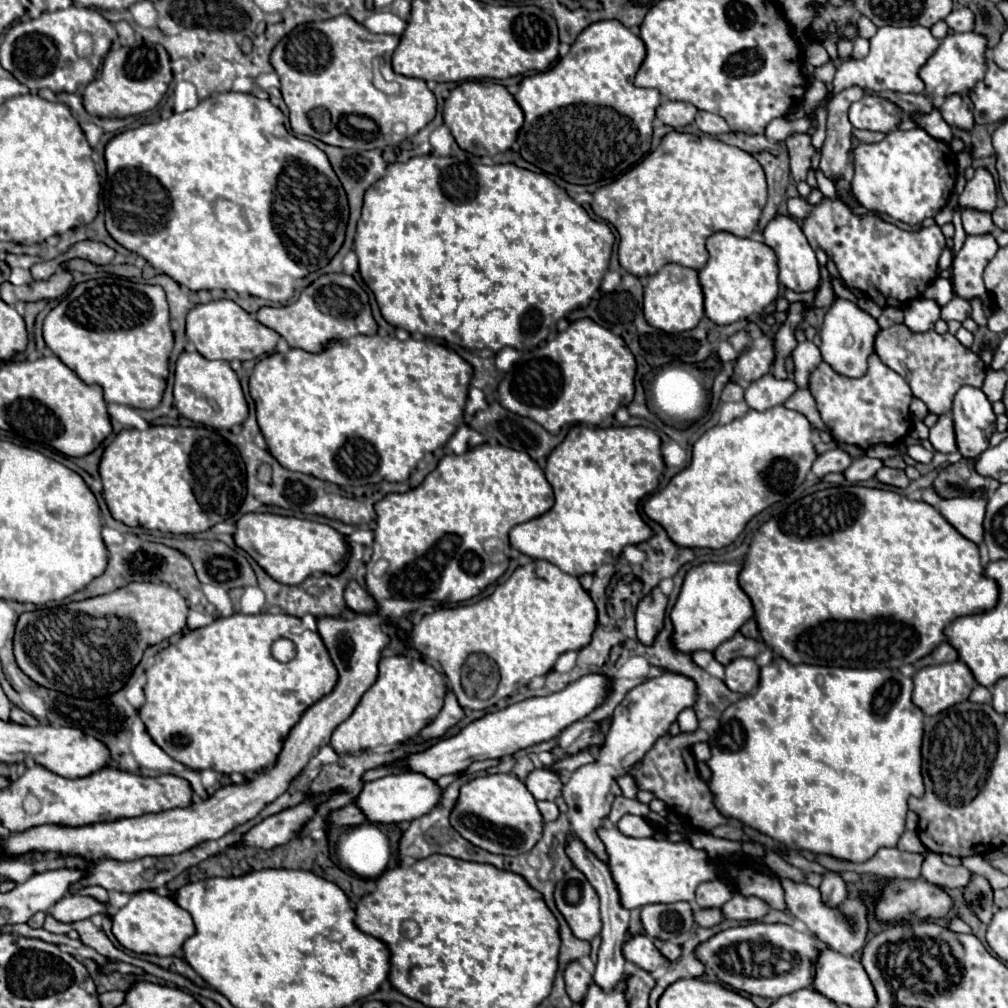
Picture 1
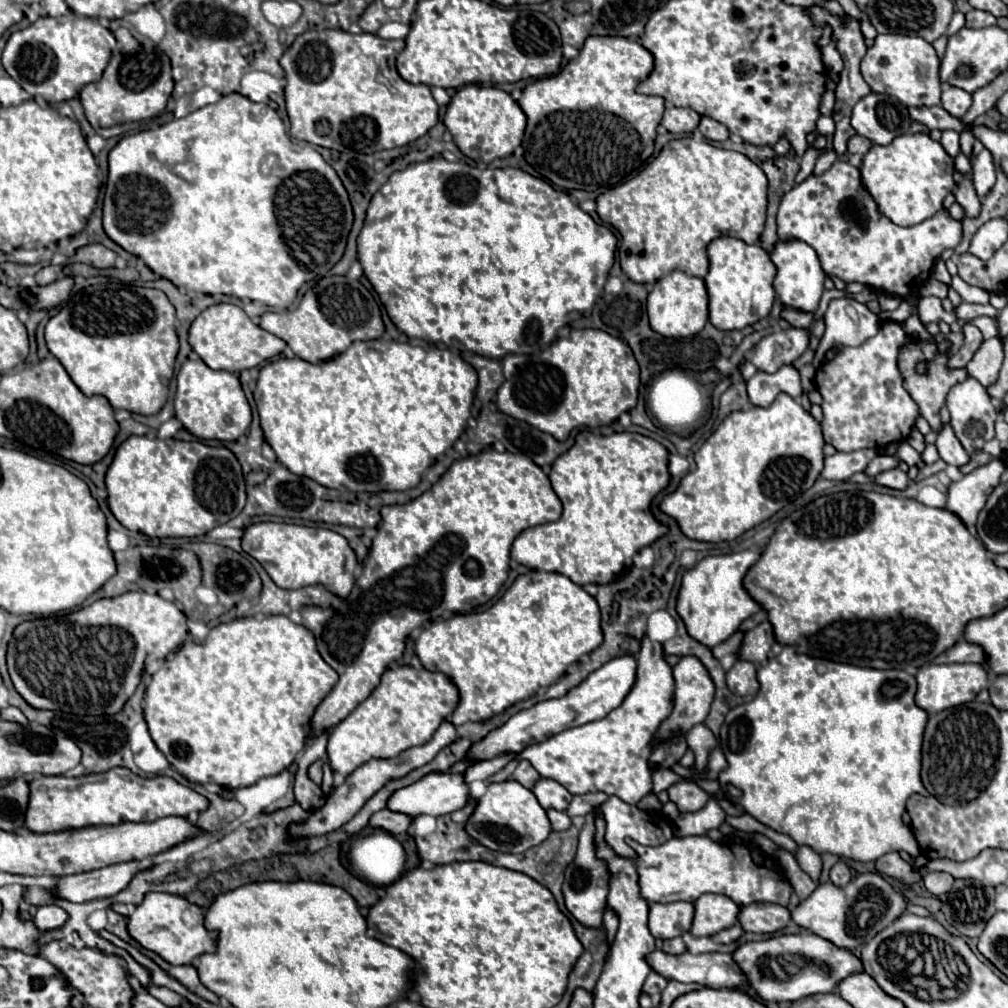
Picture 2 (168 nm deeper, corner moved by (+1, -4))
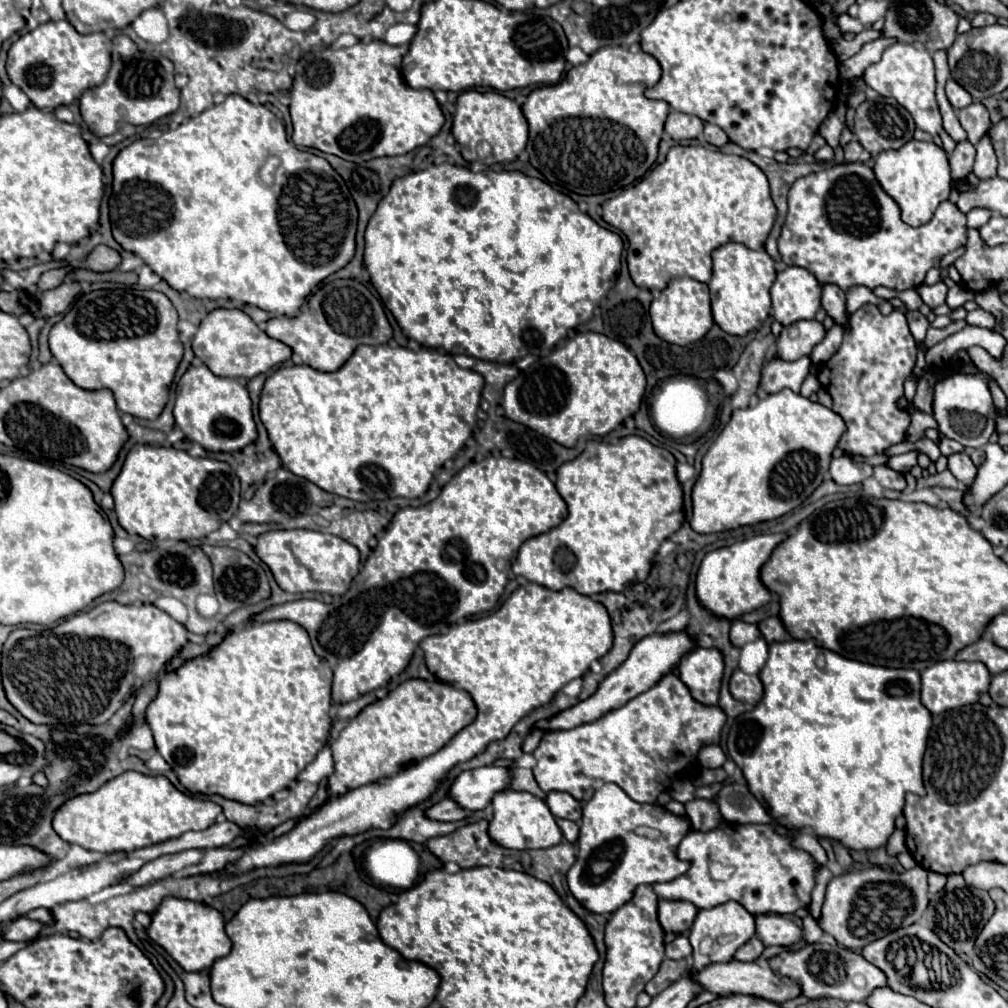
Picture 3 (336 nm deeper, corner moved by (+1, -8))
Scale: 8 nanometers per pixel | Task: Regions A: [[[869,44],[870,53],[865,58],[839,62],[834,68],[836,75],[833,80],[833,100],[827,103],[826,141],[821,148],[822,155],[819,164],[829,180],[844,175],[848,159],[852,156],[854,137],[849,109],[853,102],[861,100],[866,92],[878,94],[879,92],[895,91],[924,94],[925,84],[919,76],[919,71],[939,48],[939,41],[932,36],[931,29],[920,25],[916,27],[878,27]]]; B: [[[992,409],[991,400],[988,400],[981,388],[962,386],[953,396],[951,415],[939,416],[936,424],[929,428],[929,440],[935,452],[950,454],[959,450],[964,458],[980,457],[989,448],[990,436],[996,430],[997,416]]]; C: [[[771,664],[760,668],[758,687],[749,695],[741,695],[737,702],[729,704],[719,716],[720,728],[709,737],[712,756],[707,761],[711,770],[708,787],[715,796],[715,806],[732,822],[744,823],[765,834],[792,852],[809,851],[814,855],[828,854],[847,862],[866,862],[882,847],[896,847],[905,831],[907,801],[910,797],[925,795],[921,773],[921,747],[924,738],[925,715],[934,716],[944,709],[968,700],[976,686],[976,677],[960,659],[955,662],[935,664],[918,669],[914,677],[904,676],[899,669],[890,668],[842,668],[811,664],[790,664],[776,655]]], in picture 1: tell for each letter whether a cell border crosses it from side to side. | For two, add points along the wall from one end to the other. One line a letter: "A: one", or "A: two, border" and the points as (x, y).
A: two, border (866, 91), (859, 84), (852, 84), (842, 88), (833, 95)
B: two, border (951, 415), (955, 443), (958, 449)
C: two, border (913, 678), (910, 698), (924, 715)

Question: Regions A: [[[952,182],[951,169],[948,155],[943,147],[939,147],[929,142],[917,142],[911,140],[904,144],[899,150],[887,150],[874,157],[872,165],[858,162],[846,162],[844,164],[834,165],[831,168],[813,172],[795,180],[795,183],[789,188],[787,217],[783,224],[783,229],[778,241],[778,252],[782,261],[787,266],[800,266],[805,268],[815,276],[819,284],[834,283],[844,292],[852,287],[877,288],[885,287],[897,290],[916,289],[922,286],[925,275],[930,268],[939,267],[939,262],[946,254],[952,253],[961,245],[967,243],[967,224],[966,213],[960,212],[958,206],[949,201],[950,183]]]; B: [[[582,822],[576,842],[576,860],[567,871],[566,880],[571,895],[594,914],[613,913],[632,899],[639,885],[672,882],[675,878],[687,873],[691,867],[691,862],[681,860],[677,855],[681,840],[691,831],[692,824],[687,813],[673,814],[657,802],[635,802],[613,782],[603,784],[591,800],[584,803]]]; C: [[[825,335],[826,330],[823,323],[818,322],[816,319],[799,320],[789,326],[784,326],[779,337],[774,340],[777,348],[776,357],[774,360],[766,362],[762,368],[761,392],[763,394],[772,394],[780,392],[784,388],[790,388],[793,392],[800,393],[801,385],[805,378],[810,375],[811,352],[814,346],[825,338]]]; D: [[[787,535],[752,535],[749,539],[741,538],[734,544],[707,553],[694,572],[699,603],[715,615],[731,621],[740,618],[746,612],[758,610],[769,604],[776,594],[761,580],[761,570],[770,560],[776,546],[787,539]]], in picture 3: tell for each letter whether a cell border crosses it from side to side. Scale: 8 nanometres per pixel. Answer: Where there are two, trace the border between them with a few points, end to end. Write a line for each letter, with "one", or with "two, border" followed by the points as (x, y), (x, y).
A: two, border (872, 164), (878, 183), (898, 205), (902, 220), (912, 226), (925, 223), (947, 199)
B: one
C: two, border (809, 355), (801, 355), (797, 359), (791, 360), (776, 357)
D: one

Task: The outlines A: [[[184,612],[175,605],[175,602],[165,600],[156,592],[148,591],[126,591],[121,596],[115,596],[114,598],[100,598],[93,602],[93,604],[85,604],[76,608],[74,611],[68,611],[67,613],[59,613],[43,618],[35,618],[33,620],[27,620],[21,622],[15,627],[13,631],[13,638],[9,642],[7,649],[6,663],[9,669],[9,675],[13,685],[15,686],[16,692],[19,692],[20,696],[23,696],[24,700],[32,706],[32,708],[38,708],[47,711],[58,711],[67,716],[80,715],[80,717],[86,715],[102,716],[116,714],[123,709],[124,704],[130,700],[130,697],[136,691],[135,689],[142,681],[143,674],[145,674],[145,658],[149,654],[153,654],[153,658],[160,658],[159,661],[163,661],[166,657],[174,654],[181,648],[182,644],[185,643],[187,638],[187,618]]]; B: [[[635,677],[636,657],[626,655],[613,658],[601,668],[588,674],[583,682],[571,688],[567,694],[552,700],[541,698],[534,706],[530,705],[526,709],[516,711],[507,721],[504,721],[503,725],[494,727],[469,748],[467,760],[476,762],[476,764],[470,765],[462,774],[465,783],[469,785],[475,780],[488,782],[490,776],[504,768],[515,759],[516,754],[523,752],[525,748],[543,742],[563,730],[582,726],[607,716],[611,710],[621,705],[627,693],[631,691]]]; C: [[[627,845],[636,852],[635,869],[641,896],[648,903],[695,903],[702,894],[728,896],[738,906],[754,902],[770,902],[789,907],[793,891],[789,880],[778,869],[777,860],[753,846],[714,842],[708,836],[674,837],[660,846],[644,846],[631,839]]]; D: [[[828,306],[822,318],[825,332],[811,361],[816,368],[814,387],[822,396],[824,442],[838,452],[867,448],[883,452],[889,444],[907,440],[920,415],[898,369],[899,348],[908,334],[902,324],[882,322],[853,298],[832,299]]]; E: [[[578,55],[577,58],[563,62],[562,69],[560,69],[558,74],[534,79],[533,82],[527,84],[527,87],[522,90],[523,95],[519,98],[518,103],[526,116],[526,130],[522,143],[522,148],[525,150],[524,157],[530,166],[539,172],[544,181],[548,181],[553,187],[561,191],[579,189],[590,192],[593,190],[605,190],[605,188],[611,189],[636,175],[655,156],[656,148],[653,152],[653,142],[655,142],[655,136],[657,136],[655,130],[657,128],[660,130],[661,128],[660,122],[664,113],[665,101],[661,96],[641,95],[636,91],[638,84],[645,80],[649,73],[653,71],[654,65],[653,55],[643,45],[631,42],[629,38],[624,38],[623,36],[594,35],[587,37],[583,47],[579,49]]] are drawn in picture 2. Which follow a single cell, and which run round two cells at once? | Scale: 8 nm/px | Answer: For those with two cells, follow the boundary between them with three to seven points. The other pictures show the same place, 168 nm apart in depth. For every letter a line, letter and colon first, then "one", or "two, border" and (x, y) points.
A: one
B: two, border (515, 754), (505, 753), (476, 762)
C: one
D: two, border (881, 320), (874, 335), (861, 344), (842, 347), (816, 369)
E: one

